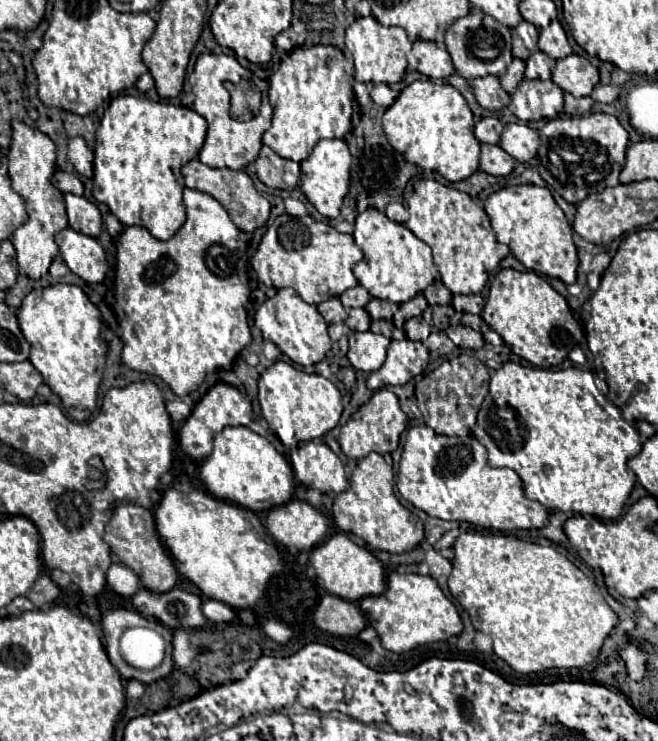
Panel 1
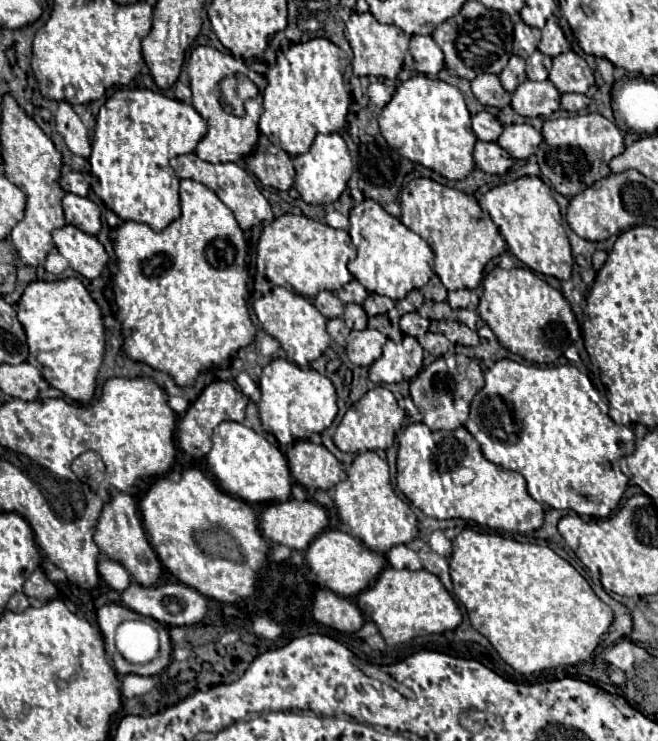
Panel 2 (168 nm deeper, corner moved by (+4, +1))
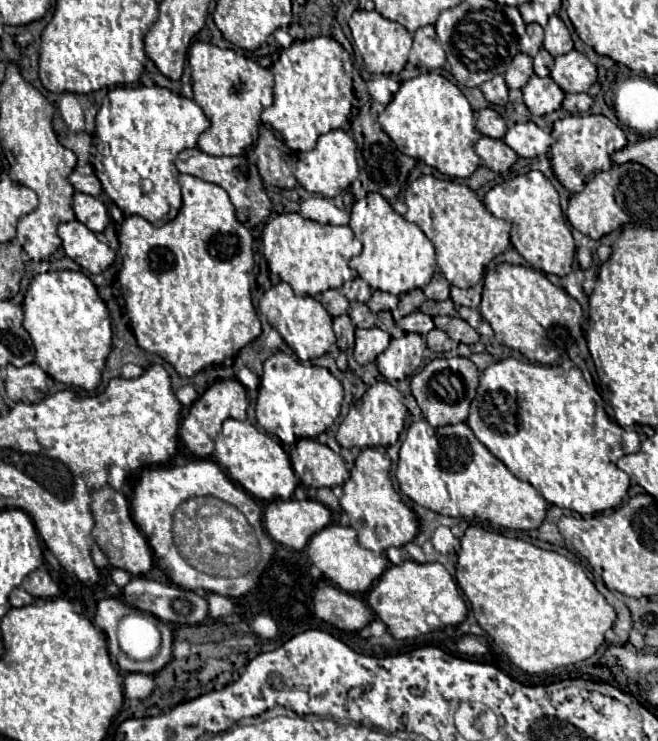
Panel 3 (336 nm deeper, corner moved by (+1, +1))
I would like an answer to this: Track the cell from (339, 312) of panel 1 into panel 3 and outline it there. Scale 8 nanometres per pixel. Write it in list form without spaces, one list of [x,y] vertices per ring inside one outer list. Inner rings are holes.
[[[326,290],[326,292],[320,296],[320,302],[324,304],[324,308],[326,308],[332,316],[346,314],[346,310],[348,310],[348,298],[346,298],[340,290]]]

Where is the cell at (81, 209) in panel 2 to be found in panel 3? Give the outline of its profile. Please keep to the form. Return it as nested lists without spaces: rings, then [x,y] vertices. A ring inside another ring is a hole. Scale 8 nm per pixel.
[[[82,192],[74,194],[74,214],[84,226],[92,228],[92,232],[102,232],[108,224],[108,212],[104,202]]]

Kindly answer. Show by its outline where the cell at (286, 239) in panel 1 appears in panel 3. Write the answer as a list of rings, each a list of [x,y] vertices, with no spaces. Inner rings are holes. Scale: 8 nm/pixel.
[[[280,214],[266,224],[262,235],[263,254],[274,274],[288,282],[296,294],[318,296],[324,290],[340,288],[357,276],[349,267],[350,258],[360,254],[362,244],[348,226],[320,224],[300,214]]]

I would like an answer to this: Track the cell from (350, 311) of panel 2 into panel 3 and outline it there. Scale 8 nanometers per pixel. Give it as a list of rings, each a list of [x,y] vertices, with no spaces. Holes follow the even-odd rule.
[[[350,302],[348,316],[356,328],[374,328],[376,316],[370,312],[370,308],[364,302]]]

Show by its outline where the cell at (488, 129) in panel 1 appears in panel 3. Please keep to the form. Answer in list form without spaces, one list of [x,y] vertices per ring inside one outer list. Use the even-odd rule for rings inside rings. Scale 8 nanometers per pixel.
[[[484,108],[478,112],[476,126],[478,126],[480,134],[490,136],[490,138],[502,138],[506,132],[506,124],[504,124],[502,116],[492,108]]]

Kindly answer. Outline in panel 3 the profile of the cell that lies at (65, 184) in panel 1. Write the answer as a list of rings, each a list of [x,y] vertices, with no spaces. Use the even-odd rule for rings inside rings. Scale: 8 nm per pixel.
[[[72,172],[70,174],[70,182],[72,182],[74,190],[90,194],[90,196],[100,196],[100,192],[102,192],[102,184],[94,174],[92,176],[82,176],[78,172]]]

